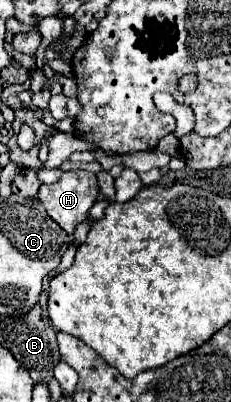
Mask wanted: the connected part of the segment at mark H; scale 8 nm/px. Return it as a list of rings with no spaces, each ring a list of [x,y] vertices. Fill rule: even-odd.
[[[69,170],[53,184],[39,188],[39,202],[45,212],[67,232],[73,234],[75,226],[87,218],[89,208],[99,194],[97,176],[87,170]]]

